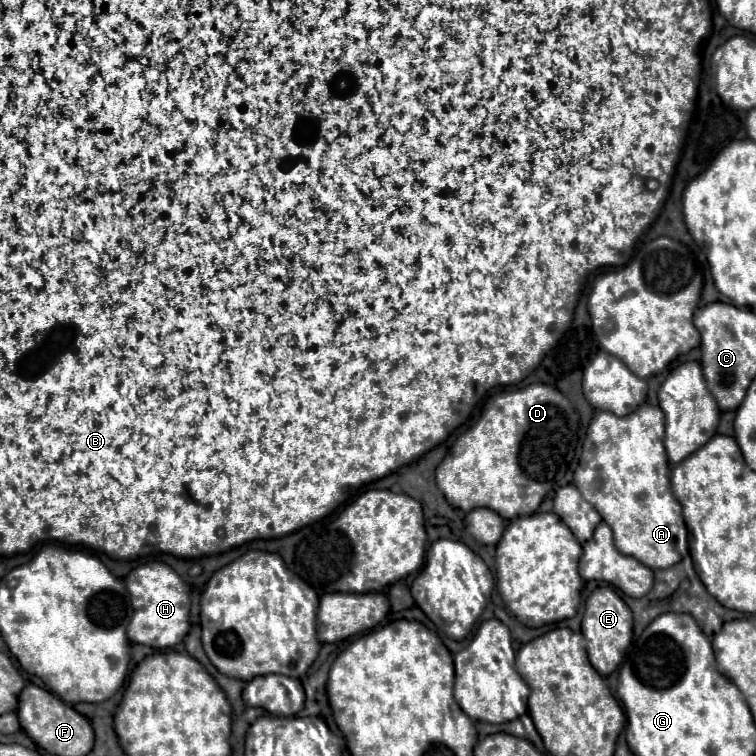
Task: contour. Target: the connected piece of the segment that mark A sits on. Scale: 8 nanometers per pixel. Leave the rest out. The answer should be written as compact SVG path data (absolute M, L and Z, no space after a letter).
M644 402L624 418L600 410L590 420L584 452L574 472L576 488L612 528L616 548L652 570L670 568L689 554L688 530L670 488L662 436L664 412L658 406Z

